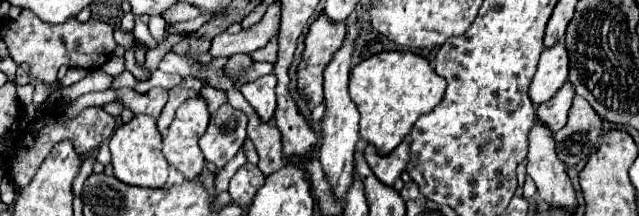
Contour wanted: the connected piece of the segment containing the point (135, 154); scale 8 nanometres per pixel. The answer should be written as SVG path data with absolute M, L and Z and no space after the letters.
M135 115L129 123L121 125L113 137L109 139L111 147L111 165L115 169L115 177L129 185L139 187L163 187L167 183L167 159L161 151L161 133L157 131L157 123L149 115Z

